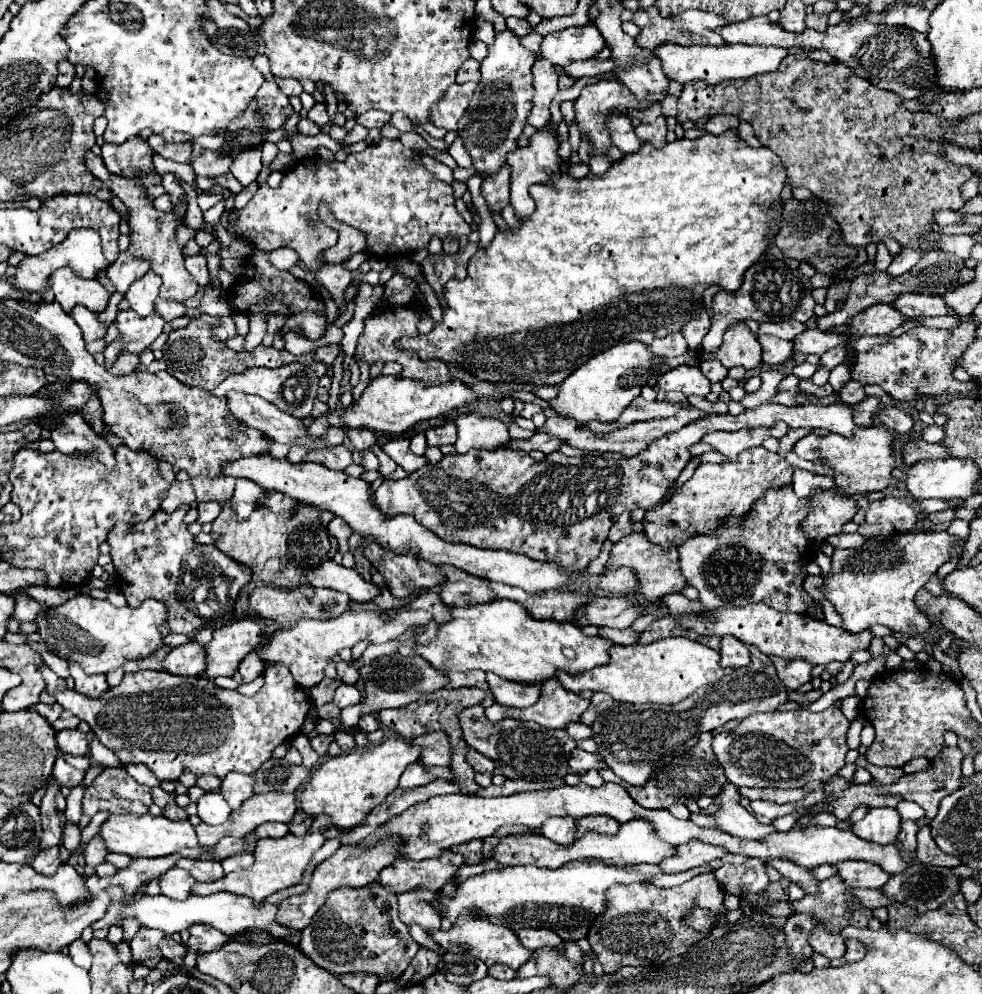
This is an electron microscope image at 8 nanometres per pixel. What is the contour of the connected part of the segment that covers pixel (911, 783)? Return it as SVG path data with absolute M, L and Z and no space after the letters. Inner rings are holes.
M946 746L946 748L942 750L942 754L938 754L938 758L932 760L932 766L930 766L928 770L916 772L916 774L906 774L906 776L902 776L902 778L900 778L898 782L894 782L894 784L872 782L872 786L874 786L876 790L880 790L882 794L890 794L890 796L898 794L902 800L916 802L918 806L924 808L926 818L932 820L932 818L938 814L938 804L940 804L940 800L962 786L962 772L960 772L960 762L962 762L962 758L964 758L964 756L962 756L962 752L960 752L958 748L952 750L952 748Z

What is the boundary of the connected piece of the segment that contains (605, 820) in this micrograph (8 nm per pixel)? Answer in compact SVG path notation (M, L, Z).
M598 814L598 816L584 816L580 820L576 820L576 826L578 826L578 838L580 834L588 832L588 830L596 830L600 834L616 834L618 830L618 820L610 818L610 816L604 816L604 814Z

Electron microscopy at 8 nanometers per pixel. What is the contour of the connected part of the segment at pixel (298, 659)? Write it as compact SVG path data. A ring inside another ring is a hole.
M350 608L344 614L340 614L338 618L330 618L330 620L300 620L298 624L294 624L288 630L278 630L268 646L262 650L260 658L268 660L268 662L280 662L286 664L294 676L294 680L302 686L302 688L314 688L322 678L324 678L324 668L328 666L328 662L344 648L354 648L358 642L366 640L368 644L384 644L390 642L394 638L400 638L406 630L418 628L418 626L426 626L432 620L432 612L428 610L396 610L396 612L388 612L388 610L378 610L378 608ZM382 614L386 614L388 618L384 620Z

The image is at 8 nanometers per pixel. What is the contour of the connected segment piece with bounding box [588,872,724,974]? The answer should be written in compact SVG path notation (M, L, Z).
M712 872L694 876L692 880L670 890L656 886L612 886L608 894L608 910L596 918L588 932L588 942L606 974L622 966L658 966L672 956L684 954L704 934L682 924L682 918L696 906L718 912L724 892Z

